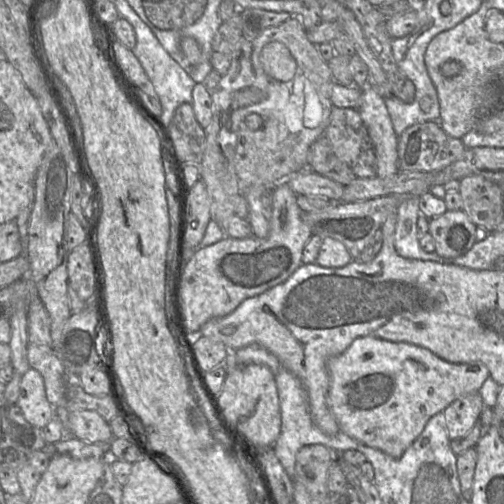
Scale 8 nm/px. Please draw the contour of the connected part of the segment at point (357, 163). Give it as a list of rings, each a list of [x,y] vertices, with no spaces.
[[[334,107],[324,134],[336,157],[344,162],[357,178],[376,176],[377,161],[374,146],[357,109]]]

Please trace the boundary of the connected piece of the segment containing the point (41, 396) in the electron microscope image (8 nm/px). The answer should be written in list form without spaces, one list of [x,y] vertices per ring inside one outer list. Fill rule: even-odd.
[[[31,367],[22,375],[18,403],[25,419],[38,428],[46,426],[55,415],[46,396],[44,379]]]

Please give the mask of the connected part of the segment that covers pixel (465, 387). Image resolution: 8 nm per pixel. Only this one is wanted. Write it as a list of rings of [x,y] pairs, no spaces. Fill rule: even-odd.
[[[359,337],[341,354],[327,360],[330,377],[328,405],[340,430],[351,438],[376,448],[394,458],[400,458],[422,433],[429,419],[467,394],[478,392],[490,377],[488,368],[481,362],[453,363],[446,361],[426,348],[395,343],[376,337]]]

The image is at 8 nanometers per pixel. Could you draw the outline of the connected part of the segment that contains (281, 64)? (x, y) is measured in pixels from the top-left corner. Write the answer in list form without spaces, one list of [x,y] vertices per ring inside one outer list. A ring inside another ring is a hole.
[[[280,42],[267,43],[261,50],[260,61],[264,73],[278,81],[292,79],[296,71],[294,58]]]

